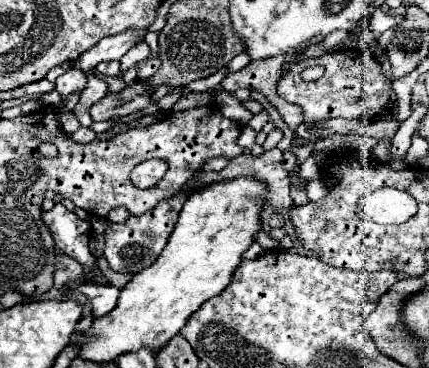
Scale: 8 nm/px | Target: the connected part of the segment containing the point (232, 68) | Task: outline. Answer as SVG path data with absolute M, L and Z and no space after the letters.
M242 52L235 56L226 66L228 72L236 72L250 63L250 57L247 53Z

